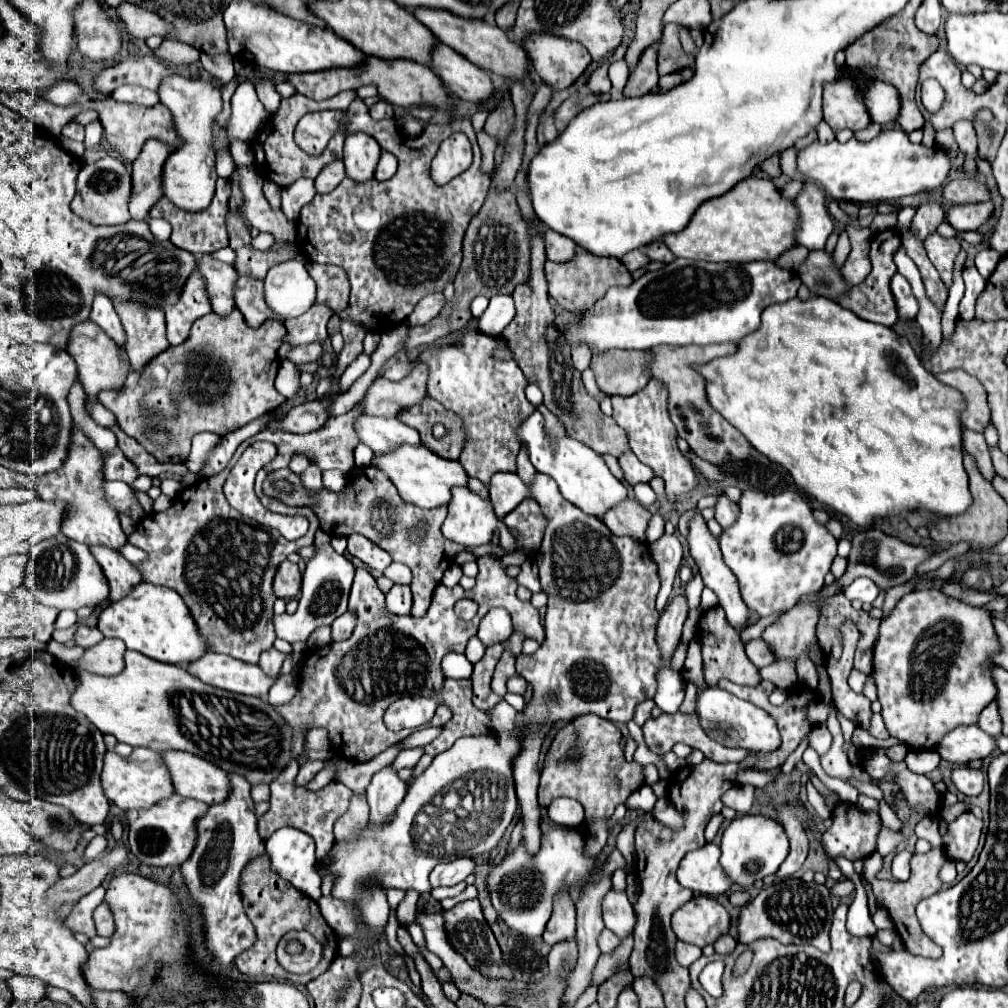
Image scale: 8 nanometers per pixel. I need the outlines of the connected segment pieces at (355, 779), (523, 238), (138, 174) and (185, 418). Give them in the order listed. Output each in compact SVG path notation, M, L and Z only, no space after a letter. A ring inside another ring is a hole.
M392 745L386 751L382 751L376 759L370 759L368 763L352 763L352 761L344 759L344 761L338 763L336 779L340 783L344 783L346 787L350 787L356 795L364 795L368 783L370 783L370 777L376 771L384 769L386 765L390 765L398 753L400 753L400 747Z
M514 189L490 191L482 209L472 217L472 221L466 229L464 259L462 259L462 267L454 279L454 287L456 287L454 299L430 323L420 325L420 327L410 327L406 349L428 345L444 335L460 331L472 319L470 303L474 297L484 295L484 285L486 285L486 297L490 299L498 293L512 295L516 285L526 283L526 279L530 275L530 239L528 237L530 237L528 223L520 215Z
M148 139L140 155L136 157L132 171L132 199L130 199L132 219L146 221L152 205L164 195L160 187L160 175L170 151L176 151L176 147L168 147L158 139Z
M238 309L226 317L208 313L194 321L190 337L182 345L160 353L146 365L144 371L130 371L120 391L102 391L98 401L116 415L120 429L144 445L144 449L150 451L160 463L184 463L196 433L210 431L222 437L286 403L274 387L280 363L278 347L282 345L284 335L286 327L280 321L268 319L260 329L250 329ZM156 387L168 387L182 407L178 419L164 421L164 425L160 425L160 429L168 431L172 439L164 447L164 453L158 453L158 445L148 441L144 415L140 411L142 395Z

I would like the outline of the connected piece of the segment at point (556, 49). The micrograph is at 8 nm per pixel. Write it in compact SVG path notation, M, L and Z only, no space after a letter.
M534 33L524 41L534 71L554 91L570 87L590 65L590 55L584 45L556 35Z

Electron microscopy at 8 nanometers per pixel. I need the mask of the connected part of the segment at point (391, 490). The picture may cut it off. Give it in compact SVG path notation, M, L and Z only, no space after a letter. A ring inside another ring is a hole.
M372 465L354 467L352 471L348 471L346 473L346 487L340 493L332 493L330 489L322 489L310 497L308 491L304 489L300 477L296 473L292 473L289 467L268 473L268 477L263 482L262 491L264 495L276 497L290 507L310 507L320 521L320 529L326 531L328 535L334 535L334 537L336 535L348 537L354 533L364 535L374 545L388 551L394 561L408 565L412 571L410 589L412 589L412 597L414 597L414 603L412 603L414 617L422 617L428 611L430 601L432 601L432 593L434 593L436 585L440 583L444 571L452 565L454 555L458 551L466 549L462 545L452 543L450 539L444 539L444 535L440 533L440 525L446 519L446 507L436 507L436 509L424 511L412 503L404 503L396 491L394 483L384 475L384 471L380 471ZM276 479L288 479L294 485L294 493L292 495L274 493L270 485ZM418 523L426 523L426 535L414 543L410 539L410 527L416 527Z

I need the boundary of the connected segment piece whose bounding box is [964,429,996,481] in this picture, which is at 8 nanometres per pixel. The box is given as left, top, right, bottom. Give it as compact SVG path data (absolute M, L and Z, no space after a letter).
M964 429L964 449L968 455L972 455L976 459L978 471L984 475L984 479L992 481L996 471L992 467L992 459L990 459L990 451L988 451L988 445L984 441L984 435Z

